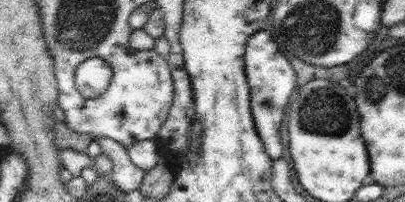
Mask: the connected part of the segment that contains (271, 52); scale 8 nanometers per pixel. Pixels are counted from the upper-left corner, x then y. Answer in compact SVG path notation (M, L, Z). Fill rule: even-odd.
M259 30L249 37L246 44L244 67L250 86L250 106L255 128L263 141L265 150L271 160L279 160L283 154L281 144L281 120L285 116L285 106L289 104L289 96L298 88L297 76L289 60L281 54L279 46L273 42L267 30Z

